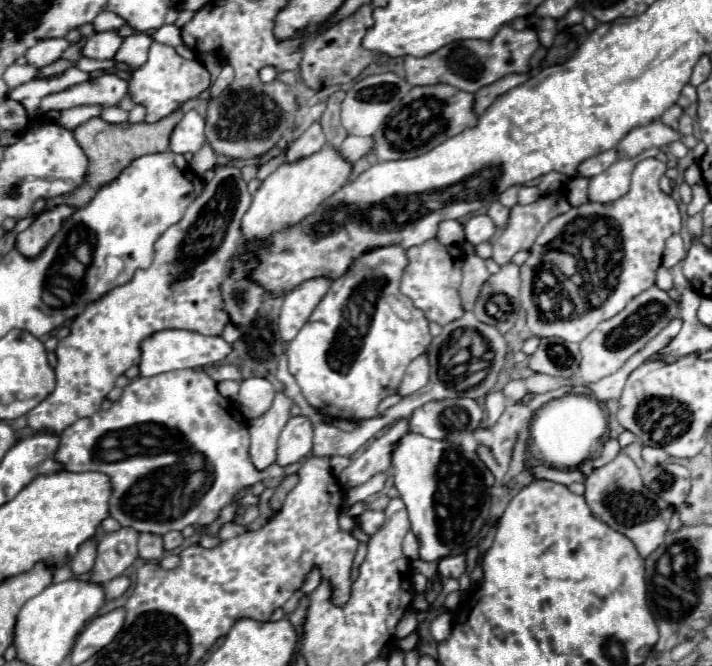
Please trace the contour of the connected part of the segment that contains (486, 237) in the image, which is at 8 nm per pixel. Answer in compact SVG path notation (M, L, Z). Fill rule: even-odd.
M476 215L464 225L464 233L472 245L478 245L478 243L490 241L494 237L496 225L492 223L492 219L488 215Z

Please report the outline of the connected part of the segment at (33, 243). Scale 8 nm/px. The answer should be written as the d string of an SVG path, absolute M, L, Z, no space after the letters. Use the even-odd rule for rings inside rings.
M58 205L38 215L38 219L16 237L16 249L26 257L38 255L44 249L44 245L48 245L48 241L58 233L64 219L72 215L72 211L74 209L68 205Z

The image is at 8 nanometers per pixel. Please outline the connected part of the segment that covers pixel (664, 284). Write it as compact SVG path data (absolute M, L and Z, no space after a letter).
M658 267L658 271L656 271L656 285L660 287L660 289L664 289L664 291L668 291L668 289L672 289L672 275L670 275L670 271L666 269L666 267Z

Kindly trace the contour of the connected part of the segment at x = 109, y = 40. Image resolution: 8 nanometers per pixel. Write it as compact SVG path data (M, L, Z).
M116 31L112 33L94 33L92 37L86 39L82 47L82 55L88 59L112 59L116 49L120 47L122 37L118 37Z

